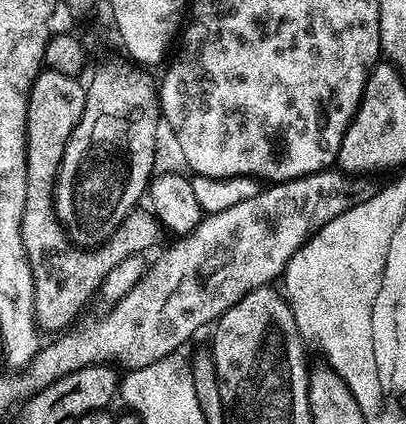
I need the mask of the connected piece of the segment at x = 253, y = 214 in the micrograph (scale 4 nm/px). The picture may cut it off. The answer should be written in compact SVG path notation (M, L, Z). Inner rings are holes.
M336 167L324 168L321 172L315 174L307 174L300 176L294 180L282 180L280 182L272 183L270 186L264 187L255 198L249 198L247 202L239 202L236 206L231 206L231 210L223 210L222 212L211 212L204 217L204 220L192 233L188 236L178 239L175 243L158 258L157 261L150 263L145 269L145 275L138 282L138 284L125 296L122 300L114 305L108 314L107 318L98 322L94 328L81 328L78 332L70 331L68 334L61 334L56 337L54 344L46 343L44 347L38 351L37 355L33 357L29 380L33 383L34 389L46 388L51 386L51 382L55 382L59 378L63 378L67 374L71 374L75 370L83 370L89 364L102 364L104 362L118 362L126 364L126 369L132 370L135 368L142 368L143 366L151 366L151 362L159 362L166 358L172 357L176 348L181 348L193 335L196 334L200 328L208 329L210 325L218 320L219 317L231 307L235 302L239 302L239 298L243 298L247 294L251 294L251 290L256 288L264 288L274 283L273 279L280 277L284 273L287 262L296 252L301 249L305 241L321 228L327 222L331 222L331 218L339 218L339 214L343 214L349 208L359 206L363 202L367 202L367 198L375 198L375 194L379 191L379 184L373 181L374 177L369 174L350 174L338 170Z

